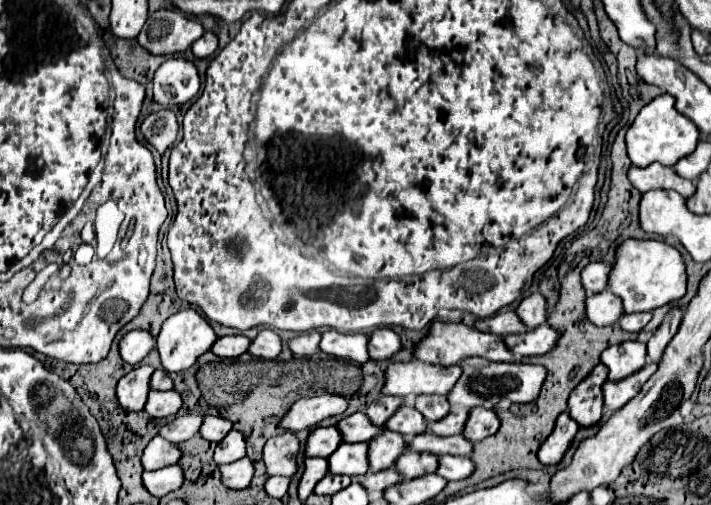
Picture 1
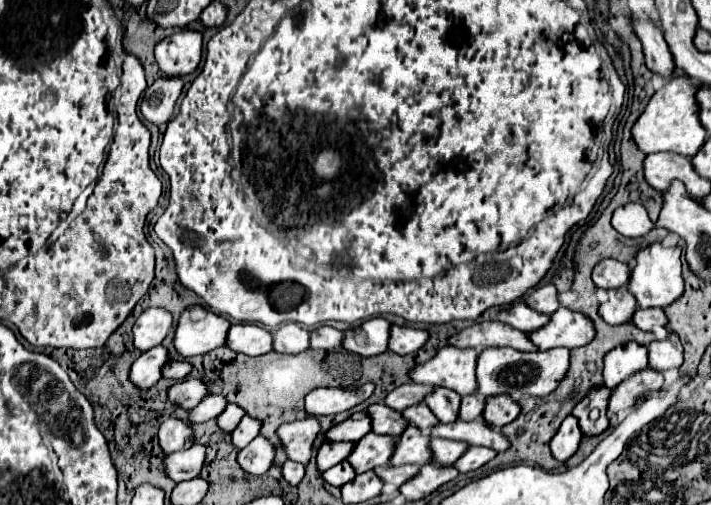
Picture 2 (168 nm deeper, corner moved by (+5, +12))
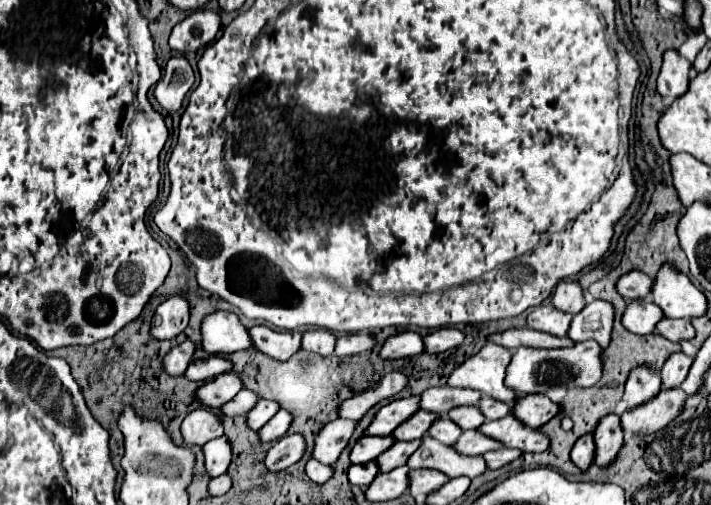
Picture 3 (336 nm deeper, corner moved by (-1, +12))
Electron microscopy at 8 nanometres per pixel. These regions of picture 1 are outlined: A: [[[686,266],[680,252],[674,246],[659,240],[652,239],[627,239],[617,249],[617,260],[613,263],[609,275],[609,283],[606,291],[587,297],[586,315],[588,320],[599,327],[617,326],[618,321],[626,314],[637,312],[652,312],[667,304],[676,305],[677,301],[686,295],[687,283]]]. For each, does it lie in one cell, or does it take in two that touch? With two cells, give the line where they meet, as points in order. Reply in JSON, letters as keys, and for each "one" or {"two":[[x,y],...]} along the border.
{"A":{"two":[[607,289],[621,300],[625,312]]}}

